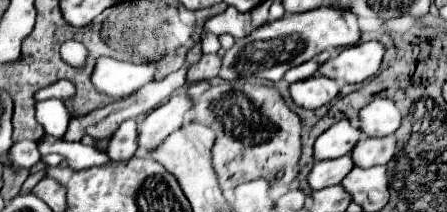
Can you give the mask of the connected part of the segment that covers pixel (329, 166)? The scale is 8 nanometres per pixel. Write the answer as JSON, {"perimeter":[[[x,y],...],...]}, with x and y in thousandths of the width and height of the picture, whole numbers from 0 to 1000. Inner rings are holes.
{"perimeter":[[[770,731],[756,750],[734,750],[734,759],[711,759],[698,807],[689,816],[689,873],[698,901],[738,882],[738,873],[756,873],[770,825],[792,788],[787,741]]]}

